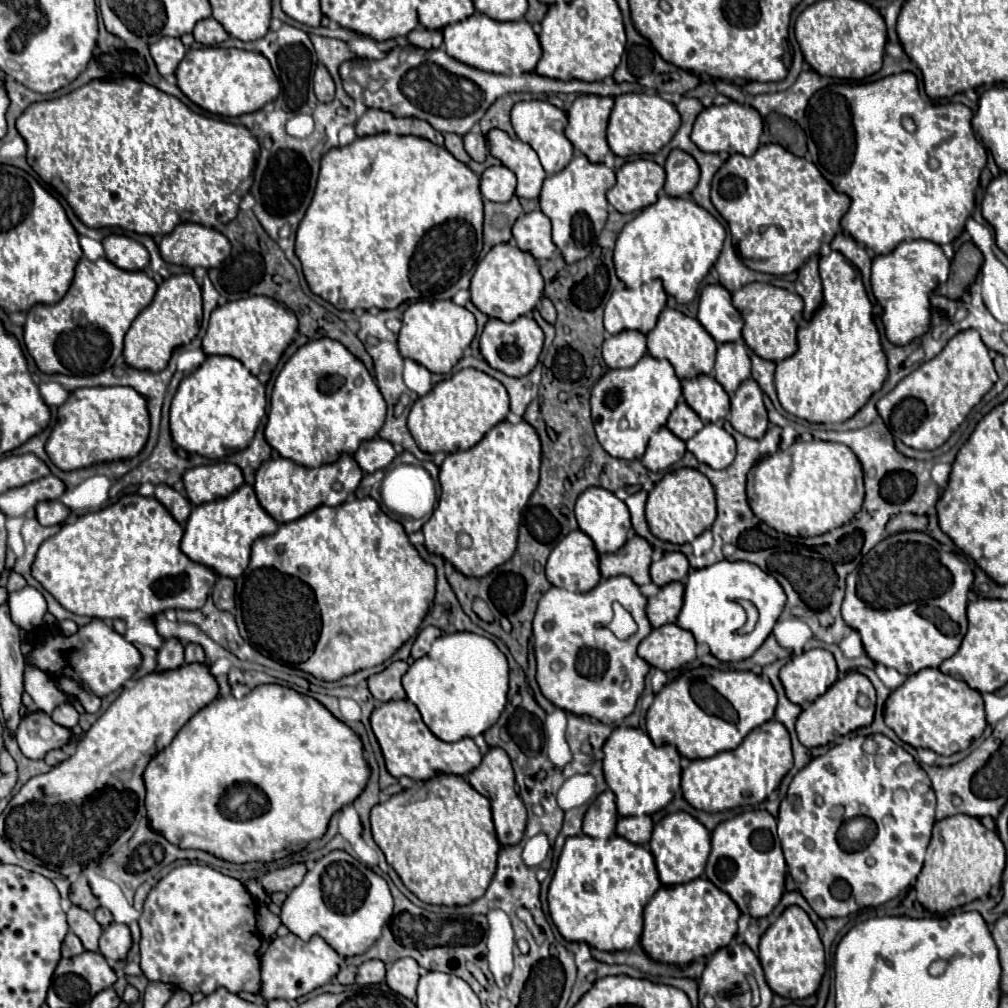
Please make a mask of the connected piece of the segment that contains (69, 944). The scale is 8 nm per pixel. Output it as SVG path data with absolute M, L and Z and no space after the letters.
M67 932L65 940L63 940L63 958L73 958L77 954L81 954L85 948L81 944L81 940L73 934L73 932Z

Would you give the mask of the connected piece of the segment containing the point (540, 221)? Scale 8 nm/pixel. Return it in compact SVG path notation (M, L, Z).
M541 210L521 214L521 220L513 224L513 238L517 246L529 252L535 260L551 258L557 250L551 240L551 220Z

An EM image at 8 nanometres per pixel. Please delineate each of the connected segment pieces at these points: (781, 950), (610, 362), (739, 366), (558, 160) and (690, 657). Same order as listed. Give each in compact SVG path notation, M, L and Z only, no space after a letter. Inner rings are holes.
M789 906L775 924L767 928L759 944L759 960L769 988L791 1000L803 1000L817 992L825 972L825 952L817 928L799 906Z
M623 330L615 336L607 336L603 342L603 360L609 368L631 368L645 352L645 334L637 330Z
M729 342L717 346L715 360L715 380L733 394L751 376L751 360L741 342Z
M529 100L529 102L517 102L511 110L511 122L517 132L517 138L525 144L529 144L547 174L557 174L561 172L573 158L573 144L565 136L565 126L567 126L567 114L559 108L555 108L549 102L539 102L539 100Z
M665 624L661 628L655 628L639 644L639 656L647 664L669 672L691 664L697 658L695 646L695 638L689 630L683 630L677 624Z

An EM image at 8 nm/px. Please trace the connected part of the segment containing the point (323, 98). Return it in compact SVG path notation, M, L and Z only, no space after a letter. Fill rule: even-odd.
M317 66L315 76L313 76L313 88L315 88L315 96L319 102L331 102L335 96L335 84L331 80L331 76L327 74L325 66Z

